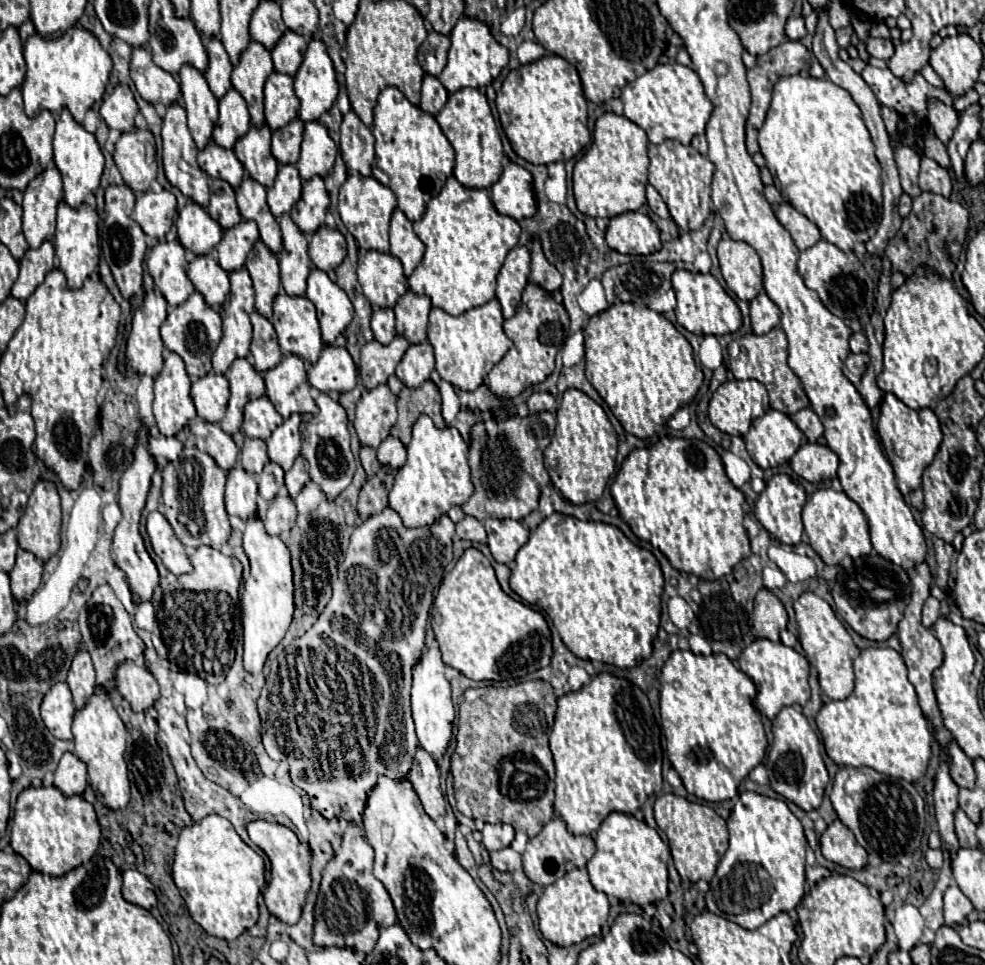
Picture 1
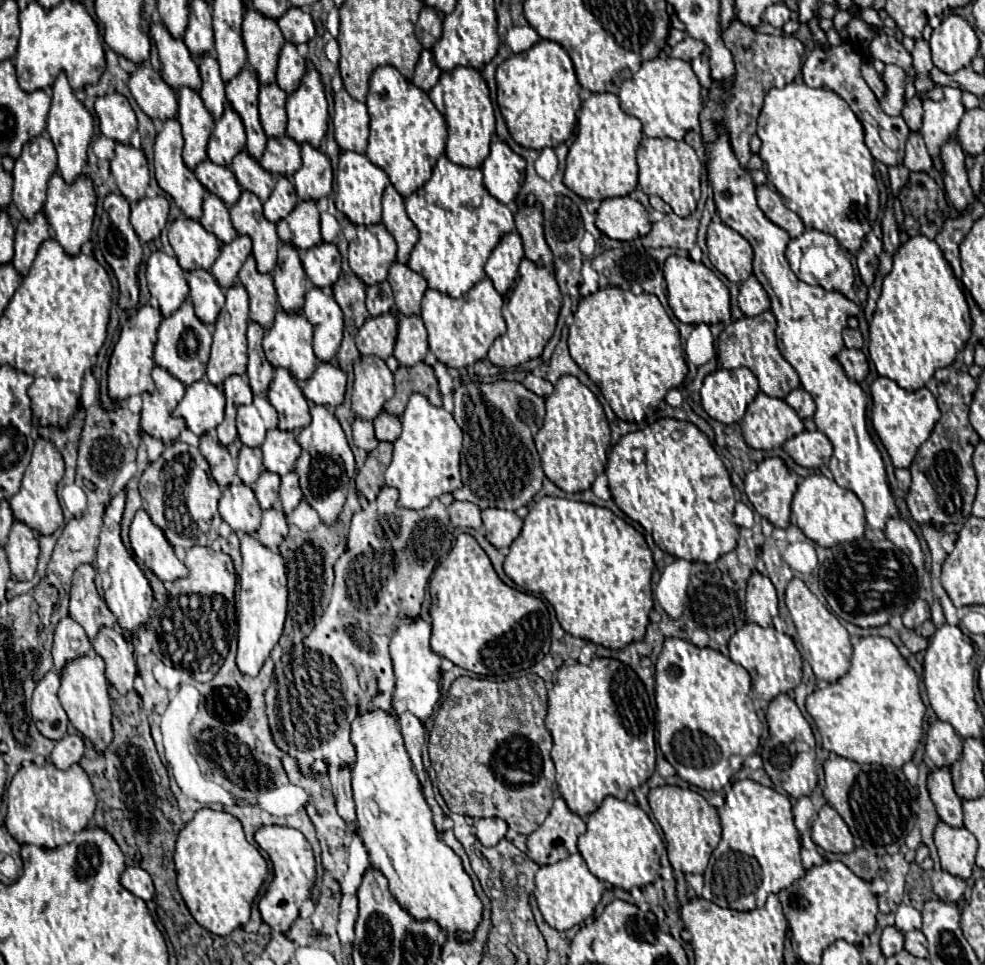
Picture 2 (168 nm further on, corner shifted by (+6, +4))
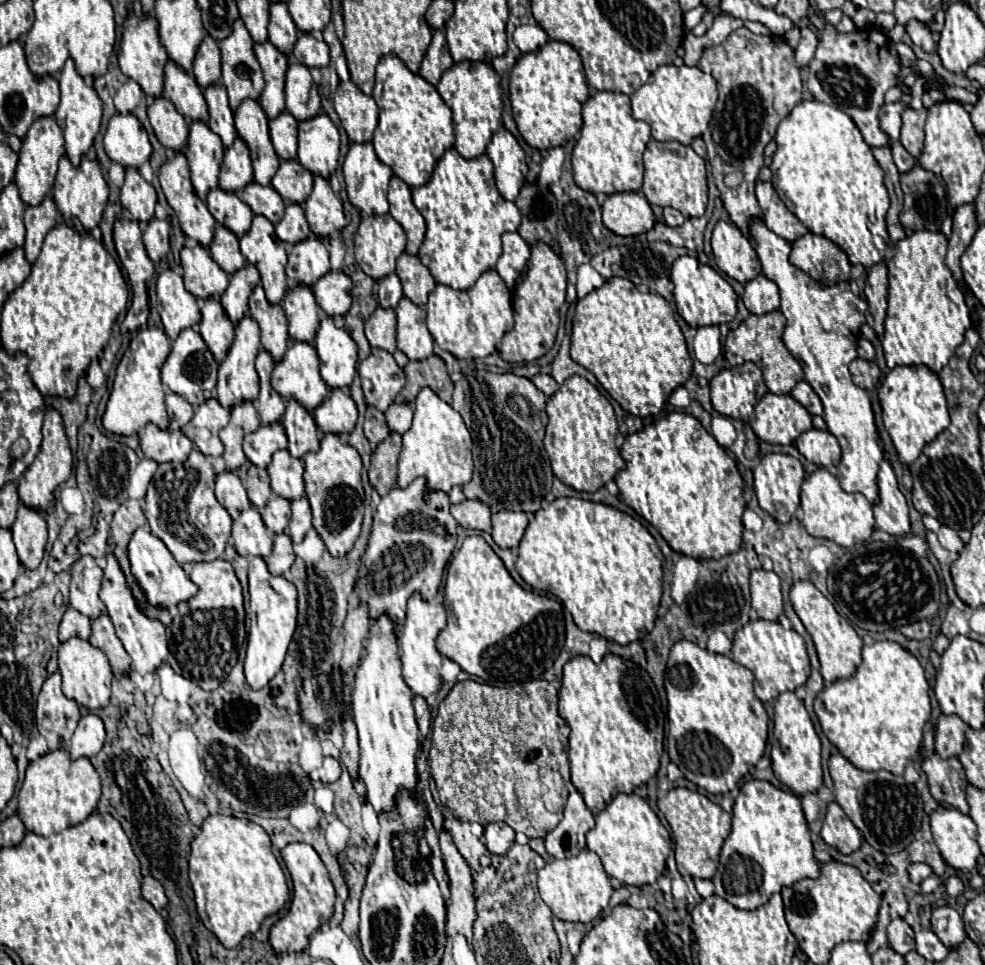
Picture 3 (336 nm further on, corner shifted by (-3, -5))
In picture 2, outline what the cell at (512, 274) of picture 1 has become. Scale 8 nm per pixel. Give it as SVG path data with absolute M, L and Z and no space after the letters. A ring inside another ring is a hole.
M515 232L505 234L495 246L495 250L491 252L485 264L485 274L493 280L493 286L499 294L505 296L509 292L523 256L525 256L523 242L521 242L521 236Z

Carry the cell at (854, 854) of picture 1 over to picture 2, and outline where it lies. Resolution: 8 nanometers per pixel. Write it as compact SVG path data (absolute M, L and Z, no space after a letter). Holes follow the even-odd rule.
M825 804L819 810L819 816L811 826L811 836L813 836L813 842L827 852L853 852L855 850L853 836L847 824L829 804Z

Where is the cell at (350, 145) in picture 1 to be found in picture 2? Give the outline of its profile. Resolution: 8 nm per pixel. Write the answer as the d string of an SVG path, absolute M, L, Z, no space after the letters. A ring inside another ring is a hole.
M341 90L335 94L335 140L341 150L353 150L365 154L367 138L369 138L369 114L363 102L357 102Z

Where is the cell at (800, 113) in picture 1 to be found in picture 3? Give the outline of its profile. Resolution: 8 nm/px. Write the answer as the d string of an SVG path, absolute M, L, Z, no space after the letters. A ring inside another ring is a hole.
M802 101L790 115L780 121L774 141L778 145L772 165L776 171L776 191L786 207L800 219L812 233L824 235L846 251L850 263L860 263L872 267L880 263L888 249L886 231L886 211L890 207L890 197L882 181L882 169L872 155L872 149L864 143L856 123L840 109L820 103Z

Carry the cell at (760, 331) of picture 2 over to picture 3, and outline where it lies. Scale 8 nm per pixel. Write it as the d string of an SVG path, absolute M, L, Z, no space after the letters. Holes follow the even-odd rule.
M772 311L772 313L760 315L760 317L750 315L746 321L740 323L738 329L732 329L728 333L726 345L724 345L724 355L732 367L752 361L756 367L760 367L768 391L776 393L776 395L788 395L796 387L796 383L800 383L804 379L802 365L790 355L790 351L782 343L784 325L786 325L786 317L780 311Z

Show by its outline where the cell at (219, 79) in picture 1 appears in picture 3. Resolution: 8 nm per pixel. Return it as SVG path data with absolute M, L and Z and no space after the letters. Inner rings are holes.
M220 83L208 85L204 89L204 97L208 103L208 127L220 135L222 143L228 147L236 139L236 127L234 127L234 113L228 105L228 93L226 87Z

